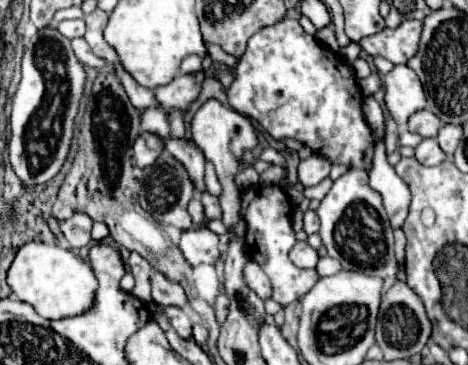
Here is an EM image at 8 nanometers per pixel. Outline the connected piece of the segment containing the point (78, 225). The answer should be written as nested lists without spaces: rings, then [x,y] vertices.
[[[66,211],[66,220],[58,222],[69,247],[79,249],[79,247],[85,247],[91,243],[93,221],[89,219],[89,215],[77,211]]]

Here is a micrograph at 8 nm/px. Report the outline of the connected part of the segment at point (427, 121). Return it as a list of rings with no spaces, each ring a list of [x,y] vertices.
[[[427,109],[413,113],[409,117],[409,123],[407,123],[409,131],[417,133],[421,137],[437,137],[437,131],[441,129],[441,125],[443,123],[431,111],[427,111]]]

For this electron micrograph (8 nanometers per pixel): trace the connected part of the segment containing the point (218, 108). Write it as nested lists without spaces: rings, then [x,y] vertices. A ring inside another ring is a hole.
[[[209,99],[195,113],[193,123],[191,123],[191,131],[193,131],[193,141],[201,147],[205,159],[215,165],[219,183],[223,187],[223,191],[219,195],[219,203],[221,203],[221,211],[223,211],[221,221],[225,223],[227,231],[231,231],[241,221],[241,215],[239,215],[239,209],[241,209],[240,188],[235,185],[235,177],[239,173],[243,153],[253,151],[255,147],[259,147],[257,129],[253,127],[249,117],[237,113],[235,109],[225,107],[217,99]]]

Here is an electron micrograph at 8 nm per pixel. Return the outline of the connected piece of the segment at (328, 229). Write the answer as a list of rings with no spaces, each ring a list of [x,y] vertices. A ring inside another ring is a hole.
[[[349,169],[345,175],[341,175],[333,187],[329,189],[329,193],[325,195],[325,199],[321,201],[319,209],[317,209],[317,215],[321,219],[321,229],[319,229],[319,235],[323,239],[323,245],[327,247],[329,255],[339,259],[345,269],[357,269],[357,265],[349,265],[341,253],[337,251],[335,247],[335,241],[333,241],[333,231],[335,231],[335,225],[341,221],[341,217],[345,215],[345,211],[349,207],[353,207],[353,203],[365,203],[369,207],[373,207],[377,213],[379,213],[379,221],[381,221],[381,227],[391,227],[387,221],[387,213],[383,209],[383,203],[381,203],[381,195],[377,195],[377,191],[373,191],[369,187],[369,175],[365,171],[353,171]]]

